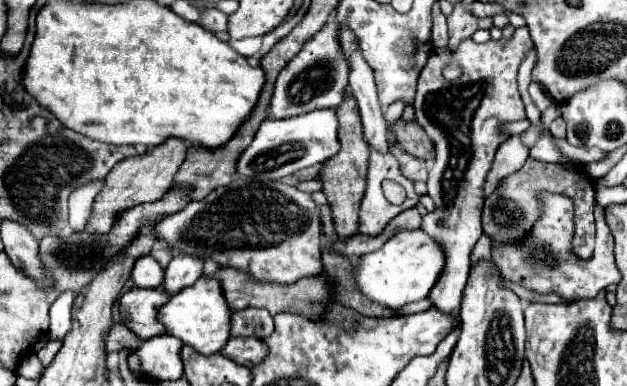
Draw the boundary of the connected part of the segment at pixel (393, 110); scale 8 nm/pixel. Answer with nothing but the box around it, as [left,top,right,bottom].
[384,102,404,144]

